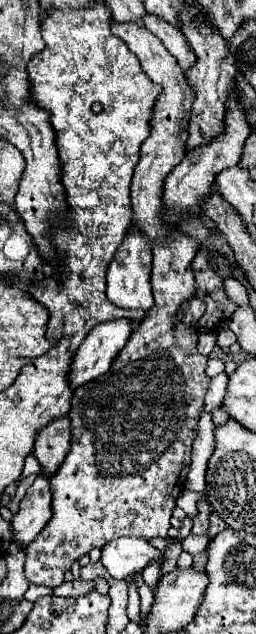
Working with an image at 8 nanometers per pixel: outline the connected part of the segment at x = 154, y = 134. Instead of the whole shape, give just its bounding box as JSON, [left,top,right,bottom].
[111,19,195,239]

